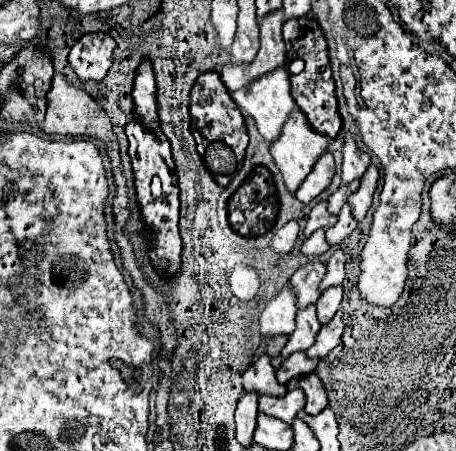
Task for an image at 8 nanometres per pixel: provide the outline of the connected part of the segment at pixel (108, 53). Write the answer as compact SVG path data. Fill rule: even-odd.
M105 32L83 34L69 52L69 64L81 80L103 80L113 64L115 40Z

